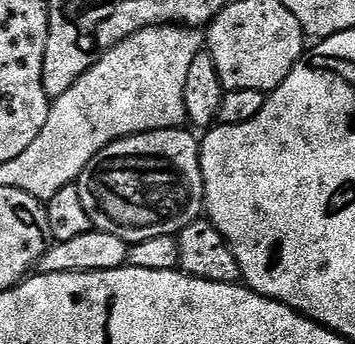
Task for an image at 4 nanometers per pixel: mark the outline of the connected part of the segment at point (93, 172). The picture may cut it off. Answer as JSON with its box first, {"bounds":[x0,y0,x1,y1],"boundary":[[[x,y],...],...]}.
{"bounds":[76,127,206,244],"boundary":[[[169,127],[159,131],[141,131],[138,135],[125,135],[100,149],[88,161],[76,180],[80,201],[91,217],[102,218],[101,230],[111,231],[127,244],[148,241],[161,235],[177,236],[189,223],[195,223],[203,214],[206,187],[202,184],[202,156],[195,132],[182,127]]]}

